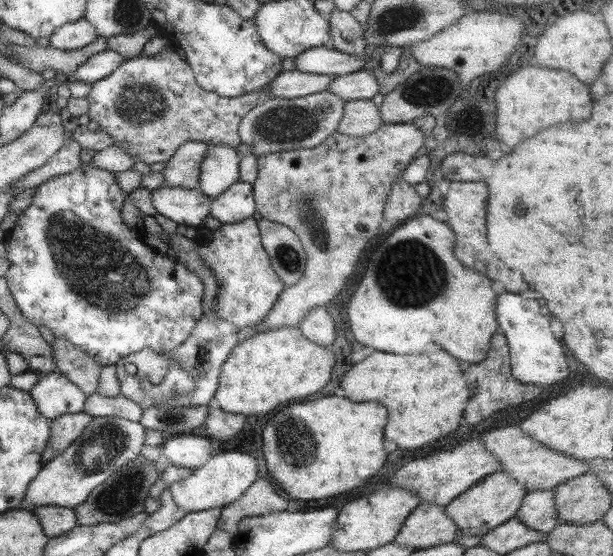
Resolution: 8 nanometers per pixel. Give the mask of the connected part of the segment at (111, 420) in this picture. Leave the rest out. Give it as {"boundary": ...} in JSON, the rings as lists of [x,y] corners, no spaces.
{"boundary":[[[96,391],[82,398],[82,402],[82,411],[92,419],[71,445],[41,466],[25,490],[23,506],[74,508],[85,501],[89,492],[105,481],[111,473],[127,465],[127,461],[131,461],[139,454],[139,449],[144,444],[145,431],[138,423],[142,415],[139,405],[125,399],[123,395],[101,397]]]}

